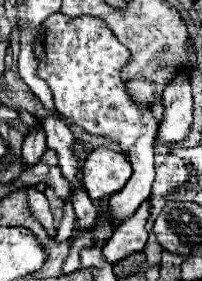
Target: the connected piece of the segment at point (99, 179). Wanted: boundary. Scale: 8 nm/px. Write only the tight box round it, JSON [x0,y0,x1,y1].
[82,148,132,200]

